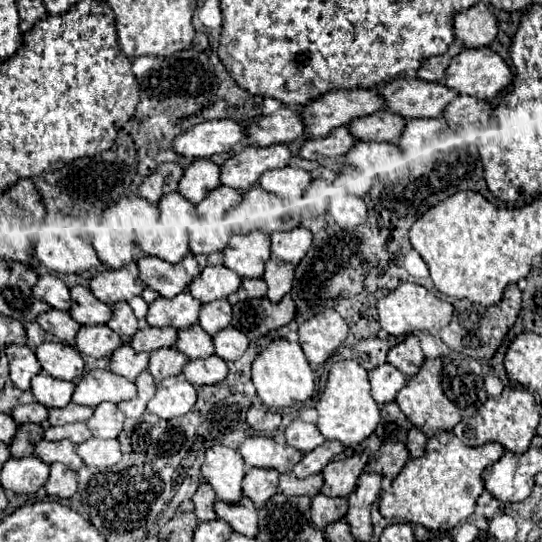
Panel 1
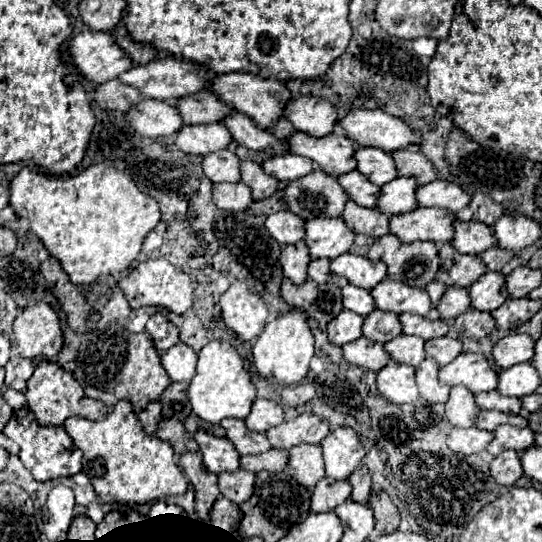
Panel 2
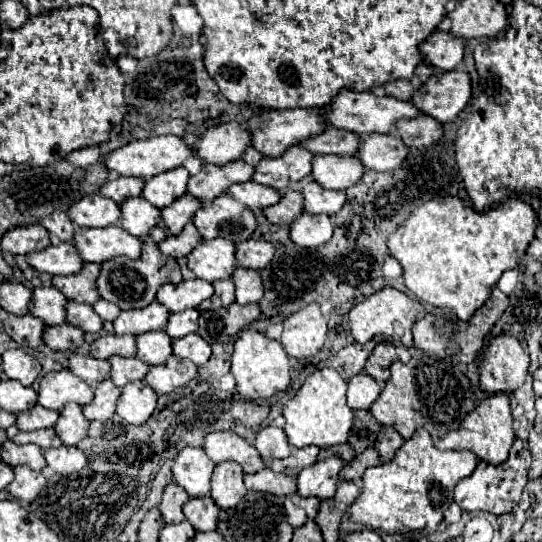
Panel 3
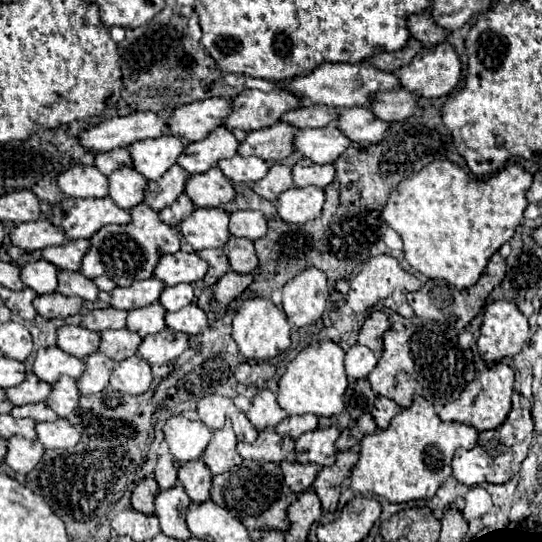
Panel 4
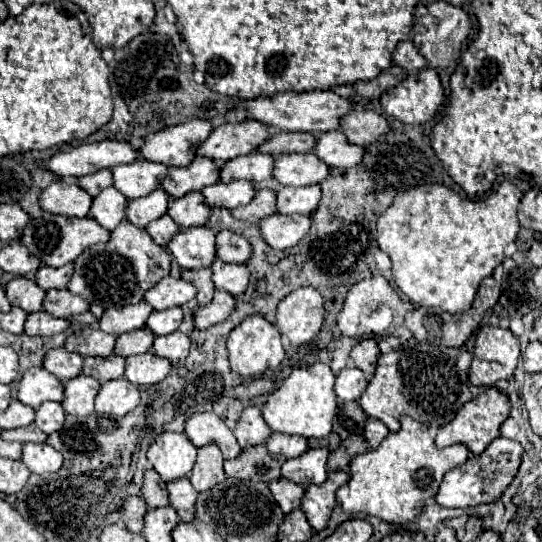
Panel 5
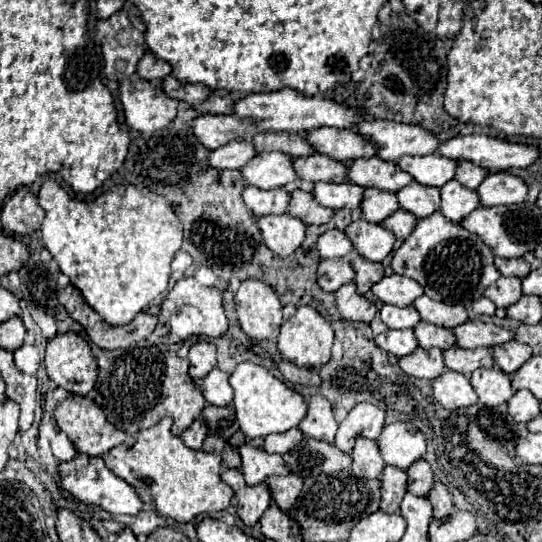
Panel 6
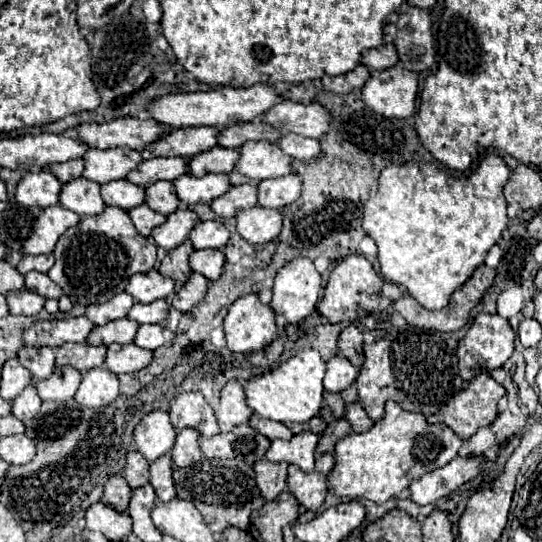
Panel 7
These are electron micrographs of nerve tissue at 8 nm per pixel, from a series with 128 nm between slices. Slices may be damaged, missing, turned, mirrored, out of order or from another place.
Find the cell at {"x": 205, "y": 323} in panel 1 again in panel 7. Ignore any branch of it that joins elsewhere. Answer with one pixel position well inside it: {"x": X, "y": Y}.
{"x": 156, "y": 312}

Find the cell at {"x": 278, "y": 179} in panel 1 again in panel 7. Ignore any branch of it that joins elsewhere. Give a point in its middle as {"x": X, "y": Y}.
{"x": 191, "y": 190}

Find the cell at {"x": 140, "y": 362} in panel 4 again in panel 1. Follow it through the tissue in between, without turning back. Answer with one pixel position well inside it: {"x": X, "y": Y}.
{"x": 175, "y": 396}

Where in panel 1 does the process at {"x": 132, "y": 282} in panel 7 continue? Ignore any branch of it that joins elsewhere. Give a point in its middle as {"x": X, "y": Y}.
{"x": 216, "y": 283}

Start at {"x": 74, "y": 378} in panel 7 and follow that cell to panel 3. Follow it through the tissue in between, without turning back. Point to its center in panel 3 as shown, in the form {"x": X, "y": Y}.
{"x": 106, "y": 398}

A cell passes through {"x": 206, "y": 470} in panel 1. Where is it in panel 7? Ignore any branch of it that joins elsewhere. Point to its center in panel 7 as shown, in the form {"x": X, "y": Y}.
{"x": 154, "y": 436}

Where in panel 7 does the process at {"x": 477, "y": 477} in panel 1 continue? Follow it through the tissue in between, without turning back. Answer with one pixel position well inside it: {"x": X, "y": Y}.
{"x": 376, "y": 466}

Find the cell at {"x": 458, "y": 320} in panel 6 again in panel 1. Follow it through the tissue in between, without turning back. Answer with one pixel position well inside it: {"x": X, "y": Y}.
{"x": 183, "y": 311}

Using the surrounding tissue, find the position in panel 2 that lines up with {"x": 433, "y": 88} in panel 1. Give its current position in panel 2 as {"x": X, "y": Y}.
{"x": 127, "y": 68}

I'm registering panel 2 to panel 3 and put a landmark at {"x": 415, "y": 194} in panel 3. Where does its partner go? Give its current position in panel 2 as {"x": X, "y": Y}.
{"x": 140, "y": 159}

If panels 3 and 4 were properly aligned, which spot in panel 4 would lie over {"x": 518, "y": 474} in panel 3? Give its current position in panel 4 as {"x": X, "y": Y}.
{"x": 522, "y": 447}

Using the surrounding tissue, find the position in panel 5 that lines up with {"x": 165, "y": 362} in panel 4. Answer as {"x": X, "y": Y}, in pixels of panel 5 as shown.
{"x": 161, "y": 387}

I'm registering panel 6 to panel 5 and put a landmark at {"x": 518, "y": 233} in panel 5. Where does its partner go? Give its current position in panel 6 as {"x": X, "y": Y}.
{"x": 36, "y": 246}

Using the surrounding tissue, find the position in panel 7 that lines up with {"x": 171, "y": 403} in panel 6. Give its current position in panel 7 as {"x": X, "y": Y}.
{"x": 390, "y": 392}

